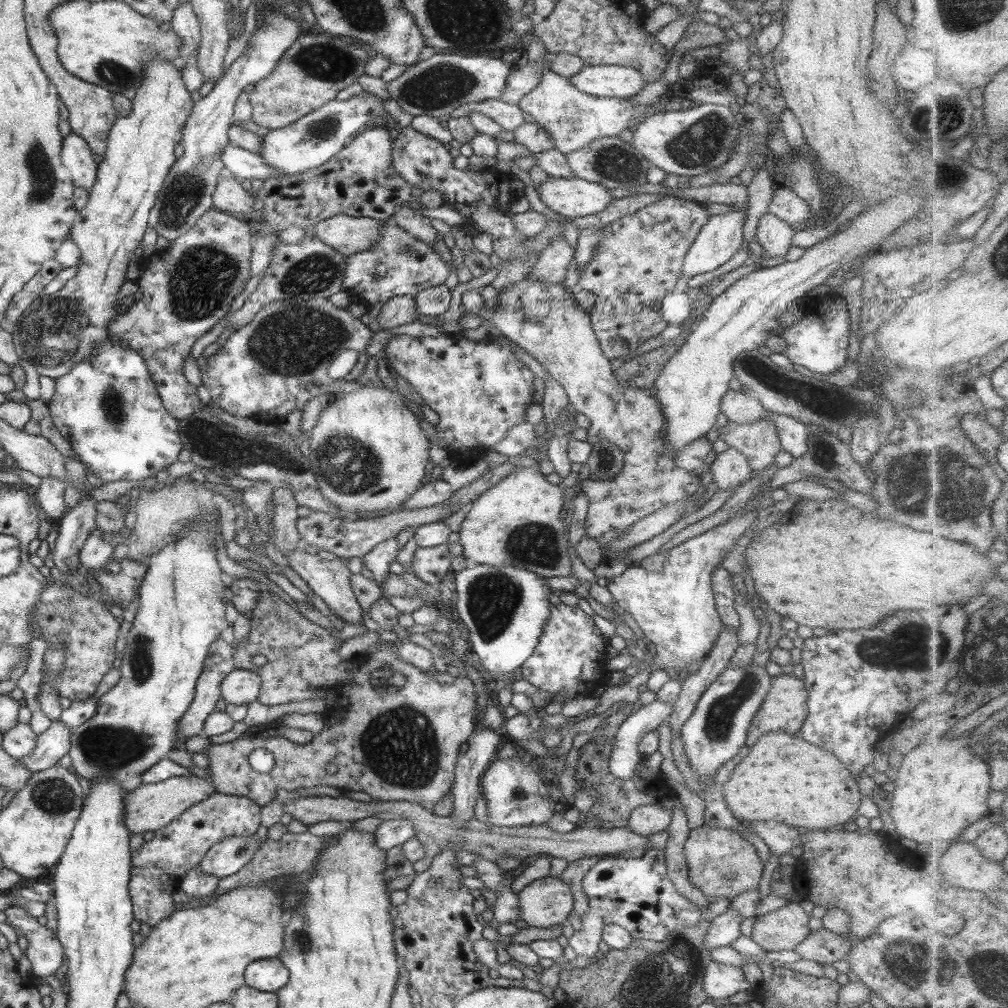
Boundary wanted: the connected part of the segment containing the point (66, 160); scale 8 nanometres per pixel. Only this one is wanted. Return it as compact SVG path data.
M73 132L62 141L61 161L68 169L74 186L90 191L97 179L99 163L89 144Z

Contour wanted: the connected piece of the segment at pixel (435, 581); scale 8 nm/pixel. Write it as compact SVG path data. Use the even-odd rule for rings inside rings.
M448 541L435 547L418 547L413 560L412 572L422 582L439 587L440 581L450 570L453 557Z

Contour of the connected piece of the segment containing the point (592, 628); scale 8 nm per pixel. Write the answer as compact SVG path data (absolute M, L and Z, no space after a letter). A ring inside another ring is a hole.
M551 604L551 613L544 632L532 656L521 666L522 677L530 684L553 696L562 695L563 703L574 698L592 697L600 687L606 688L609 671L606 668L608 642L594 619L576 606Z

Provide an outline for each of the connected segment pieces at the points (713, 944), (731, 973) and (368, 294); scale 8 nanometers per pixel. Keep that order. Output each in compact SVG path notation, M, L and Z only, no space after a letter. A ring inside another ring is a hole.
M732 907L714 917L711 920L709 933L705 936L705 947L711 951L719 946L731 945L741 934L739 926L742 921L740 913Z
M711 961L704 970L703 989L710 999L728 998L746 986L743 968Z
M391 217L380 225L380 235L372 249L346 257L342 287L350 297L358 296L360 300L366 300L374 312L395 296L416 297L423 290L444 285L449 273L449 267L435 250L406 233Z

